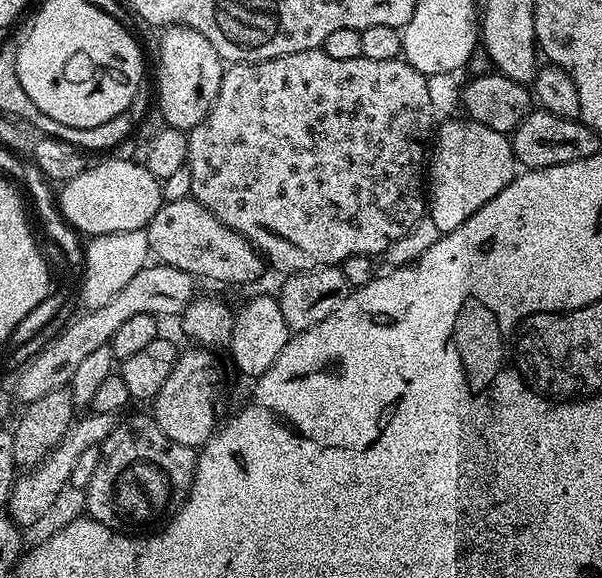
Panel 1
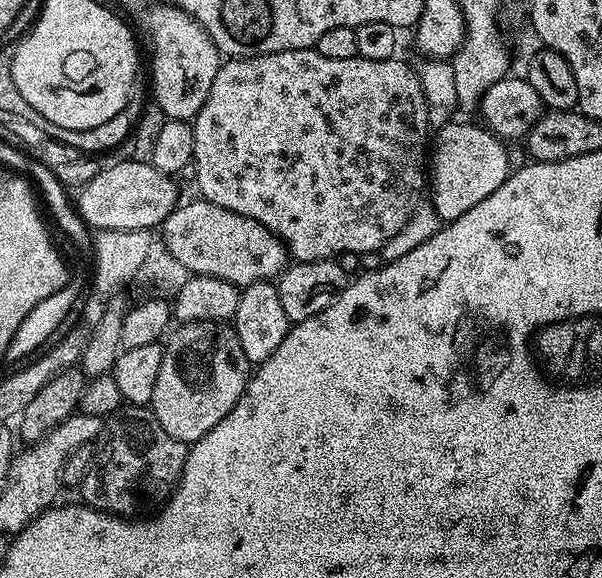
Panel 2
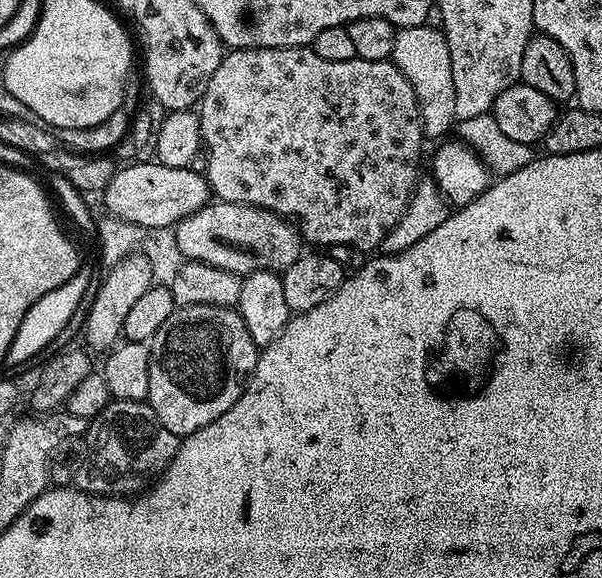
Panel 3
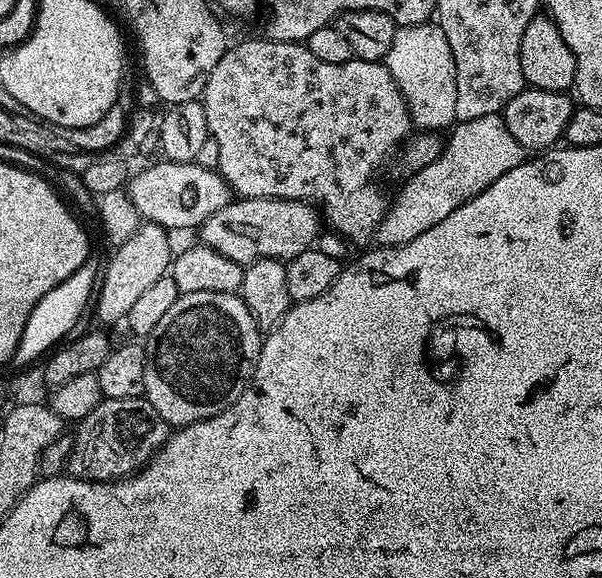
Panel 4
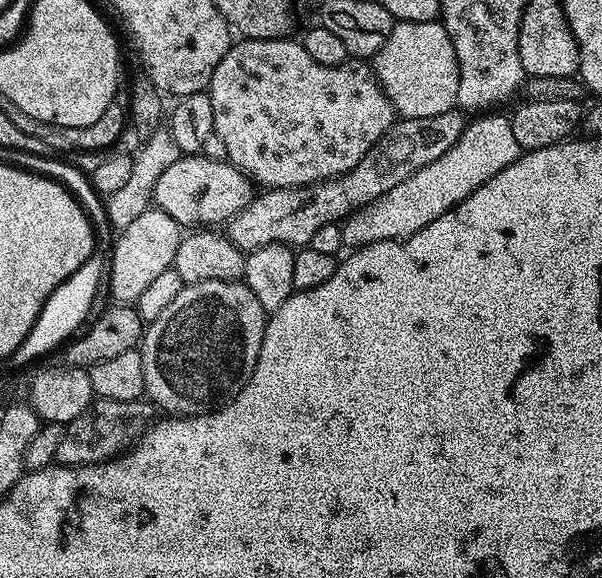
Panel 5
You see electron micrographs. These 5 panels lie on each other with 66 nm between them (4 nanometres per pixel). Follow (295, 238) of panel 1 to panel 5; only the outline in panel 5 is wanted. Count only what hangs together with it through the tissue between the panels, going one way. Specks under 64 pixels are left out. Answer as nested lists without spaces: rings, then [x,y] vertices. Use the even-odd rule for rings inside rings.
[[[296,38],[237,39],[222,62],[218,62],[206,89],[210,106],[214,106],[214,136],[217,141],[220,139],[228,163],[268,190],[301,188],[354,170],[398,119],[397,110],[376,80],[375,71],[364,64],[367,63],[322,66],[306,54],[303,43]]]

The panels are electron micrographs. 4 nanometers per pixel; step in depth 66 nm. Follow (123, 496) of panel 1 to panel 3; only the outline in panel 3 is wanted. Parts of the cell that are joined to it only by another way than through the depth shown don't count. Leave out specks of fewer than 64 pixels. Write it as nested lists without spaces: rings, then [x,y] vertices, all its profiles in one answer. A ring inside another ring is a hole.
[[[112,399],[97,416],[92,417],[88,431],[84,433],[84,457],[76,471],[75,487],[81,492],[91,492],[98,496],[131,496],[139,494],[149,487],[167,468],[168,463],[180,448],[180,440],[158,422],[158,414],[143,400],[130,402],[129,400]]]

